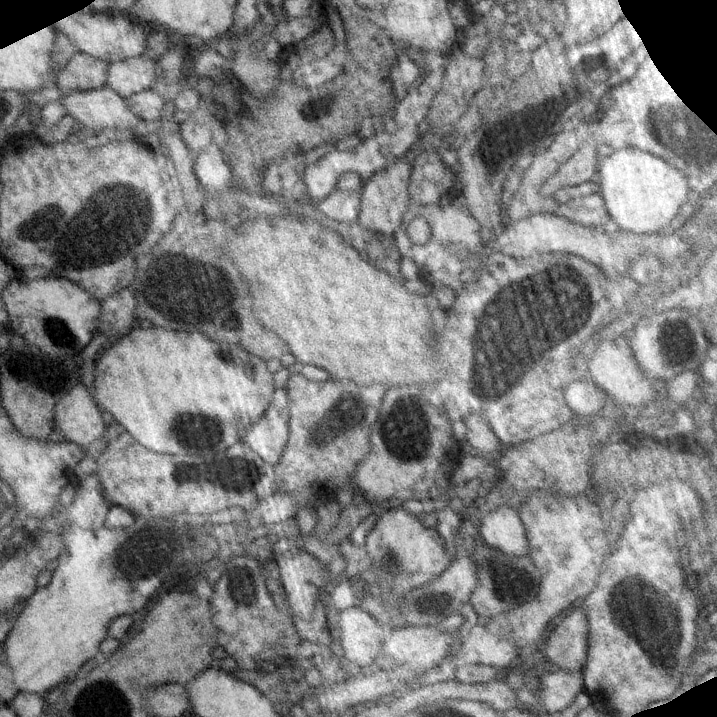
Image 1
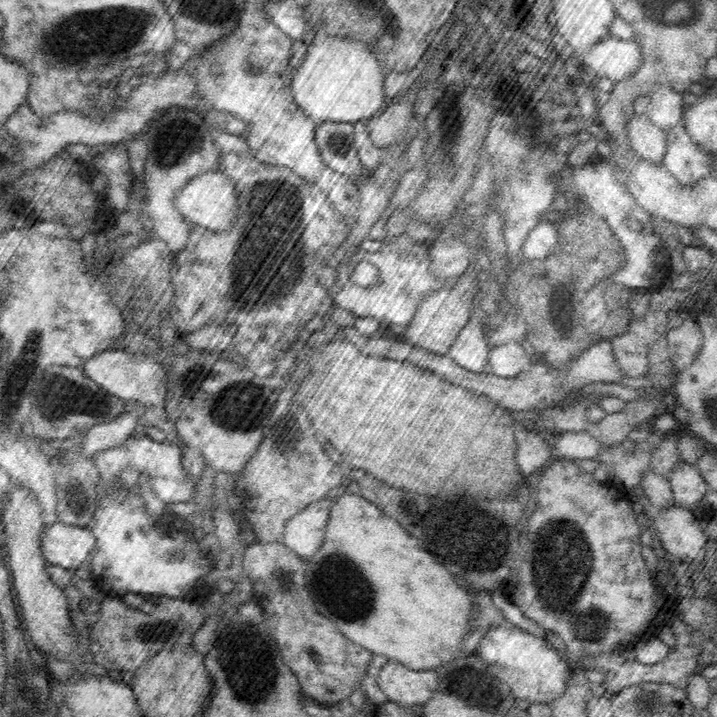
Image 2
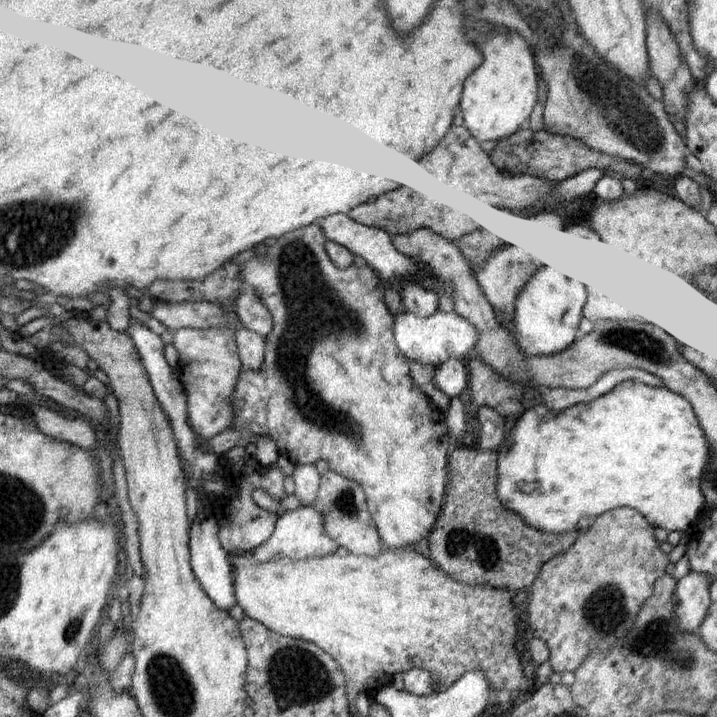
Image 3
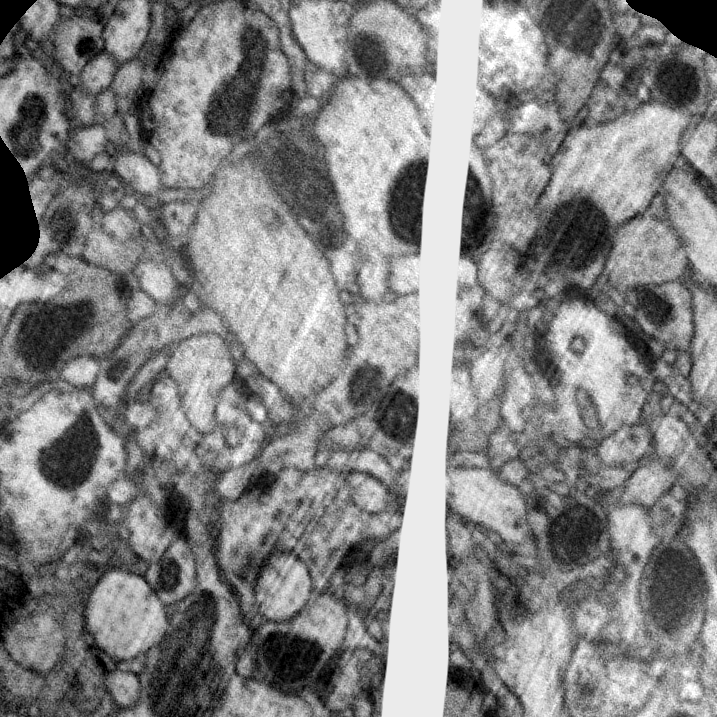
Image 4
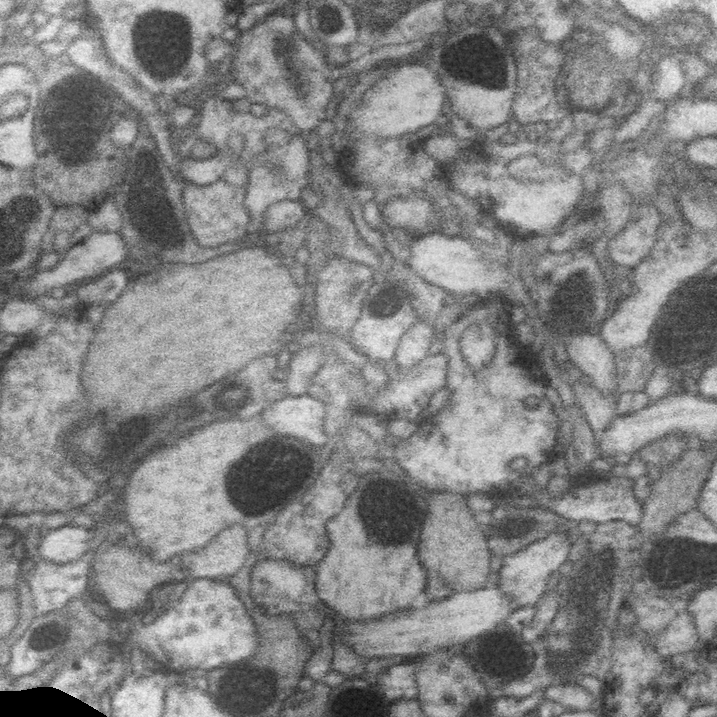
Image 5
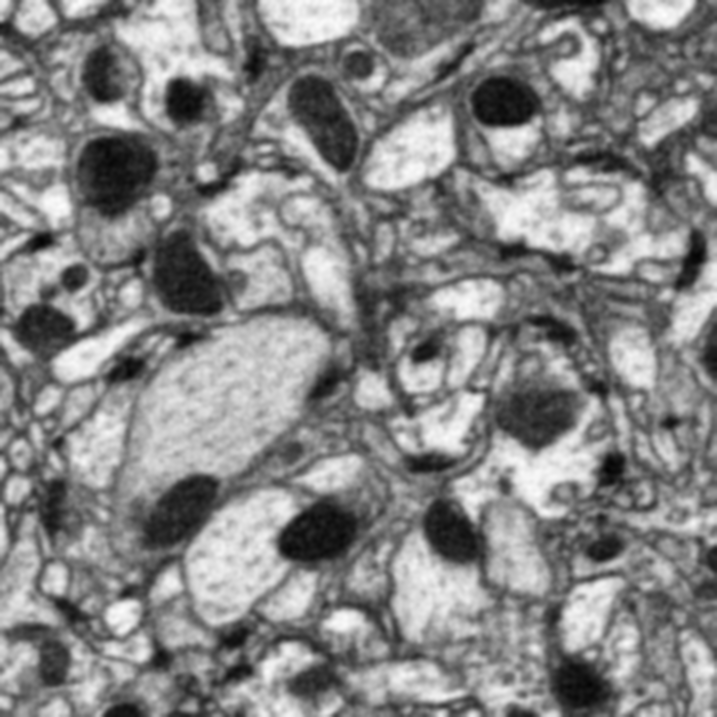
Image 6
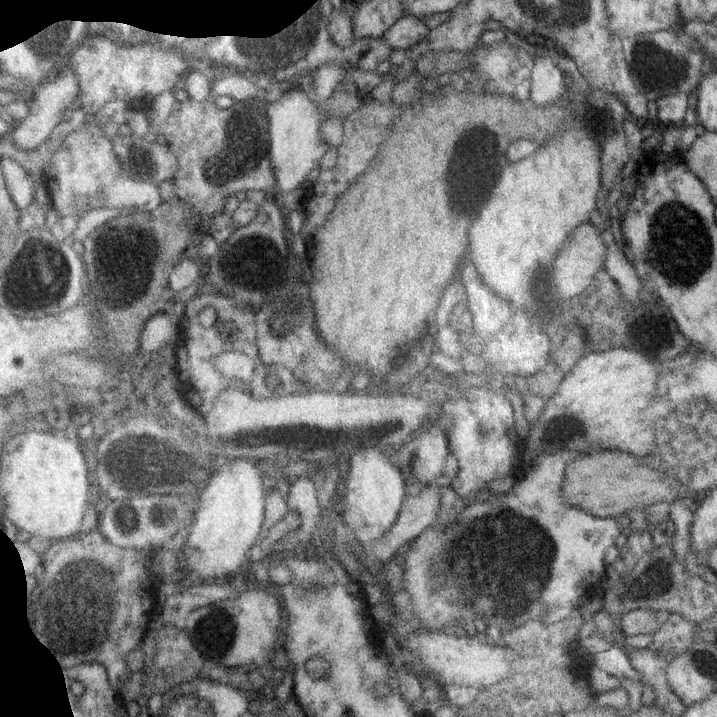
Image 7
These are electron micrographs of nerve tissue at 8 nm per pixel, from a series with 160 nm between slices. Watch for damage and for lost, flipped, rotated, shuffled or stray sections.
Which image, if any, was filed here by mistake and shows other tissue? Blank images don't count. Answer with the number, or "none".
3

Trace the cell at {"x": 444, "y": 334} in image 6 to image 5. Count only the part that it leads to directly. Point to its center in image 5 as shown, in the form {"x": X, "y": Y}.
{"x": 414, "y": 345}

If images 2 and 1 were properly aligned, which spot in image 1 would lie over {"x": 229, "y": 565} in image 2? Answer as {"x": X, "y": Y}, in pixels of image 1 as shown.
{"x": 276, "y": 514}

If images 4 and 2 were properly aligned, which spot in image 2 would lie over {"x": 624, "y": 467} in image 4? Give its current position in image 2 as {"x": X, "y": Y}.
{"x": 56, "y": 485}

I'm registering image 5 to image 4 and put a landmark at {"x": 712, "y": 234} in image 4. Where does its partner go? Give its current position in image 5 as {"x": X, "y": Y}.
{"x": 488, "y": 624}

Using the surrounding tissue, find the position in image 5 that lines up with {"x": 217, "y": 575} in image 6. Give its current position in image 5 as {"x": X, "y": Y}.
{"x": 152, "y": 512}

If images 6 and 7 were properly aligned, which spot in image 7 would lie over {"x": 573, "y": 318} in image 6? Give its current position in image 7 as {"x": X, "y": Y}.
{"x": 439, "y": 620}

